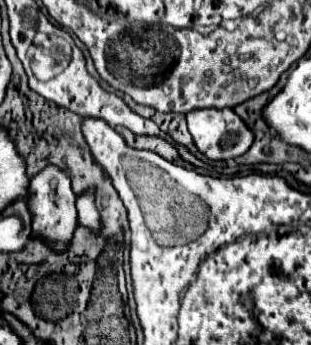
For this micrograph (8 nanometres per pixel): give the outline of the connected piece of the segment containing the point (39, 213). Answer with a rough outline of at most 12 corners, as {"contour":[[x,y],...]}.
{"contour":[[46,165],[30,179],[34,237],[64,251],[76,229],[70,177]]}

